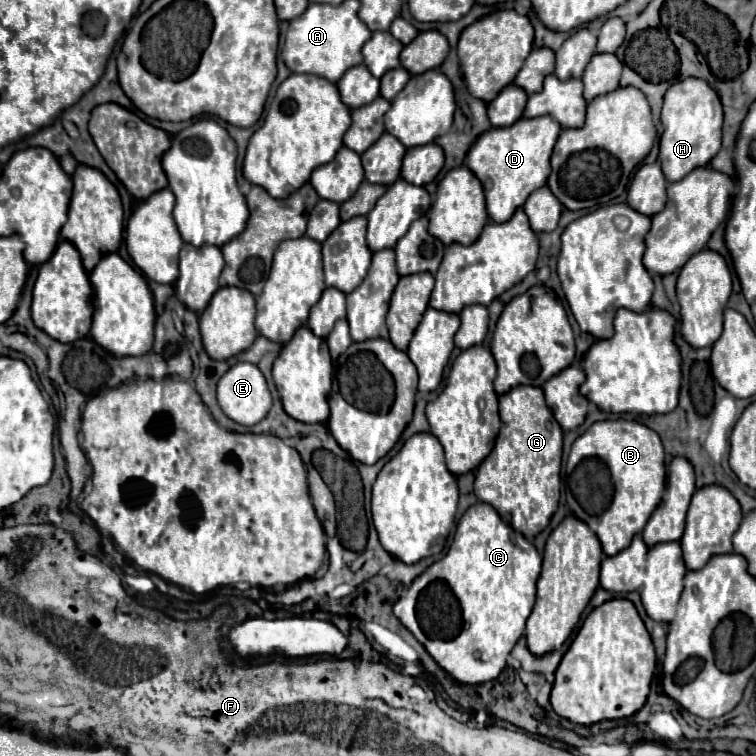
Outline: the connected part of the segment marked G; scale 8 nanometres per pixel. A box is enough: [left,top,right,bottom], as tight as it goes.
[474,386,562,540]

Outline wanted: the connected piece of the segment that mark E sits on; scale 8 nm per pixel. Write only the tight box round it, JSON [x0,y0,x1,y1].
[218,362,272,426]

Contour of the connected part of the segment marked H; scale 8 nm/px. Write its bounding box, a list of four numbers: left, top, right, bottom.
[658,78,722,182]

